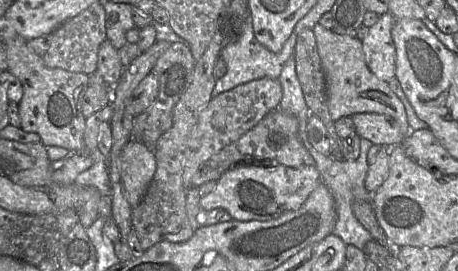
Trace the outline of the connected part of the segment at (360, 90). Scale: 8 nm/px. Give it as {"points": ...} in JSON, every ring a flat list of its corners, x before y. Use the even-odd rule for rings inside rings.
{"points":[[320,23,313,27,317,47,325,73,328,107,331,118,336,122,342,117,357,113,378,113,391,116,406,137,411,131,406,109,385,80,377,78,365,62,361,40,349,35,335,33]]}

